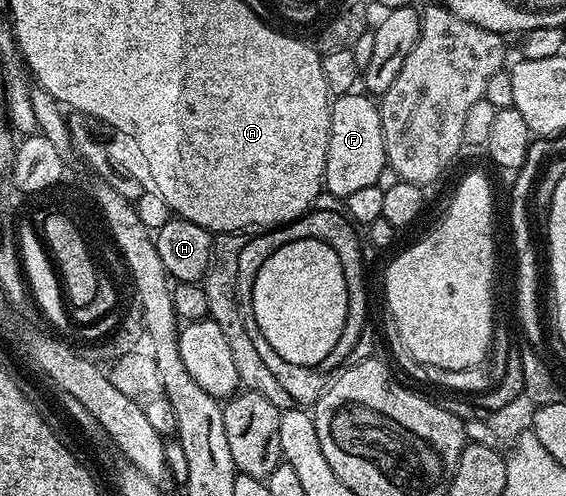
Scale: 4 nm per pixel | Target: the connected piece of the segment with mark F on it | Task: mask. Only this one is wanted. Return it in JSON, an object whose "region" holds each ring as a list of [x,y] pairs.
{"region":[[[349,94],[335,97],[330,110],[330,138],[326,154],[324,188],[331,196],[349,196],[354,190],[362,190],[367,184],[376,183],[376,176],[386,167],[382,118],[378,104],[371,95]]]}

